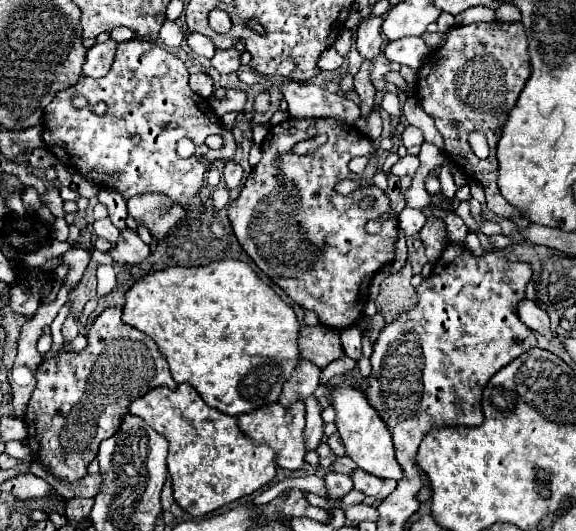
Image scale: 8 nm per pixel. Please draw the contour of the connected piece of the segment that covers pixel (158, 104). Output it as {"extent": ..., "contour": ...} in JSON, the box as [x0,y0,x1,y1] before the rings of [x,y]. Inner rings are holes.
{"extent":[43,38,237,206],"contour":[[[137,38],[117,46],[115,62],[105,78],[81,76],[75,86],[55,94],[55,100],[45,108],[43,140],[51,154],[65,166],[73,164],[99,188],[115,188],[125,198],[163,192],[181,206],[199,192],[213,160],[231,160],[237,152],[233,134],[223,130],[209,102],[191,92],[183,60],[155,42]],[[71,96],[85,96],[89,106],[77,110],[71,104]],[[97,102],[107,104],[103,116],[93,114]],[[171,122],[177,122],[177,128],[167,128]],[[211,134],[223,136],[219,150],[207,148],[205,138]],[[179,138],[191,138],[197,146],[197,152],[187,160],[175,152]]]}

